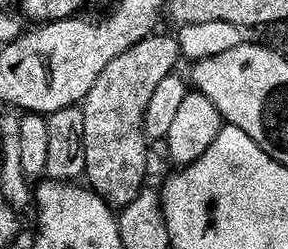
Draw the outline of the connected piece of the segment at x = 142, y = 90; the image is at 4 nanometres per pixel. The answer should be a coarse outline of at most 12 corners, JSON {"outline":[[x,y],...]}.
{"outline":[[164,32],[83,103],[84,177],[115,210],[149,174],[145,113],[182,61]]}

